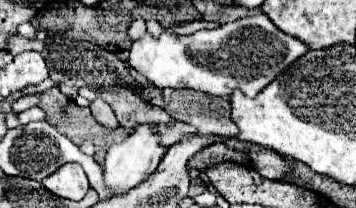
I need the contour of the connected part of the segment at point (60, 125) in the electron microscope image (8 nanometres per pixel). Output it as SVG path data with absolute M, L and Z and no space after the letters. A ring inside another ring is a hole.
M52 87L40 95L40 103L48 115L48 123L54 125L58 131L66 135L75 145L79 146L84 140L92 139L95 146L94 159L102 165L104 153L112 143L124 141L132 129L116 127L116 129L106 129L94 120L90 108L81 108L72 99L64 97L58 87ZM54 101L56 109L54 109Z

